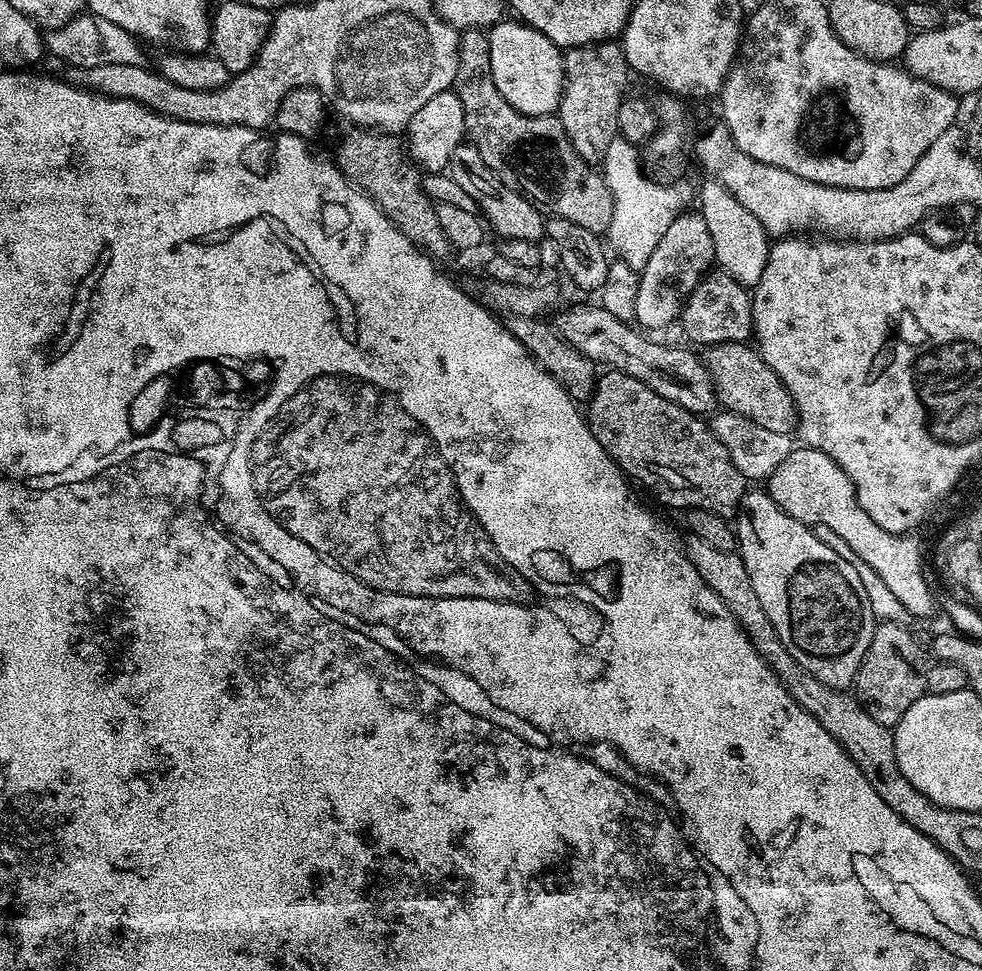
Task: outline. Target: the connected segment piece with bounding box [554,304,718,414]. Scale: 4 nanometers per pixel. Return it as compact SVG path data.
M576 304L566 309L554 320L554 327L562 339L570 342L574 350L586 354L593 364L605 364L605 369L630 374L630 378L646 382L654 394L682 406L687 412L705 414L708 411L711 413L712 407L717 407L716 387L712 385L708 367L699 355L691 352L691 347L675 348L672 344L659 344L639 327L619 320L601 306L591 308L588 304Z

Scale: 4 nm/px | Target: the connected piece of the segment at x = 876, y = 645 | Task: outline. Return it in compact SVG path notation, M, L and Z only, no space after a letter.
M877 623L870 650L866 650L866 658L862 658L862 666L854 681L854 695L870 718L889 726L896 725L902 714L926 695L924 652L912 637L911 630L904 627L903 623Z

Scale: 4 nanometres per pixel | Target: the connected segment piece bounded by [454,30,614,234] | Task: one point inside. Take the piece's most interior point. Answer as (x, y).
(531, 154)

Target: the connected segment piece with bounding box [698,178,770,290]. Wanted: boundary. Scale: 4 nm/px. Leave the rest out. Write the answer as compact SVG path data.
M705 179L705 184L698 188L698 211L706 222L706 230L710 230L710 238L714 242L715 263L719 271L730 274L734 282L749 290L756 287L758 278L762 278L762 270L766 270L766 258L770 247L770 237L764 231L762 222L726 190L717 180Z

